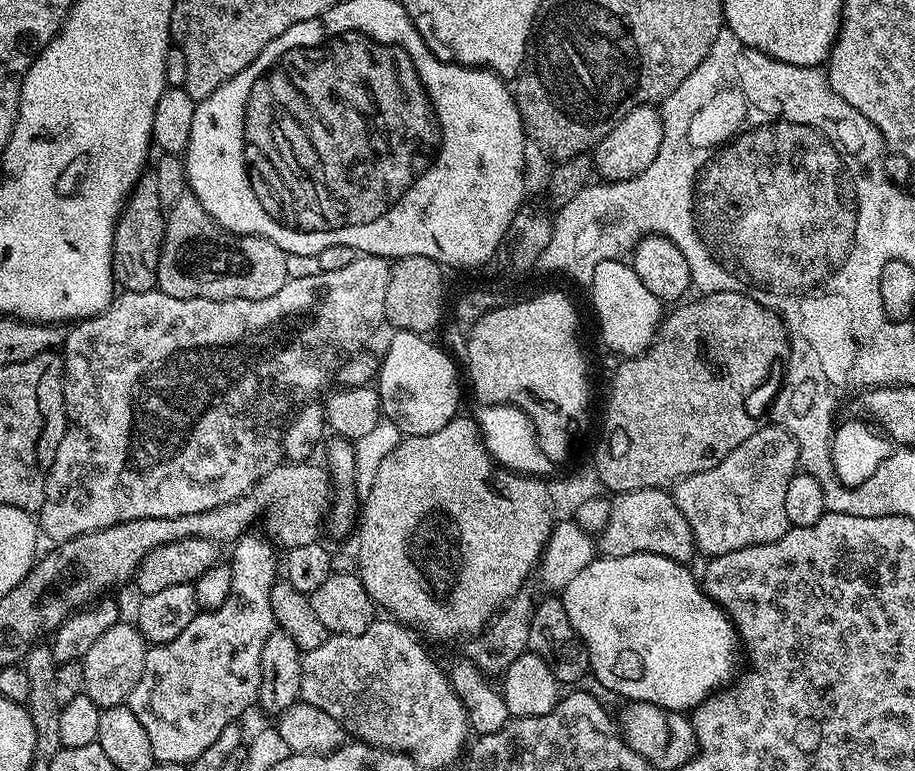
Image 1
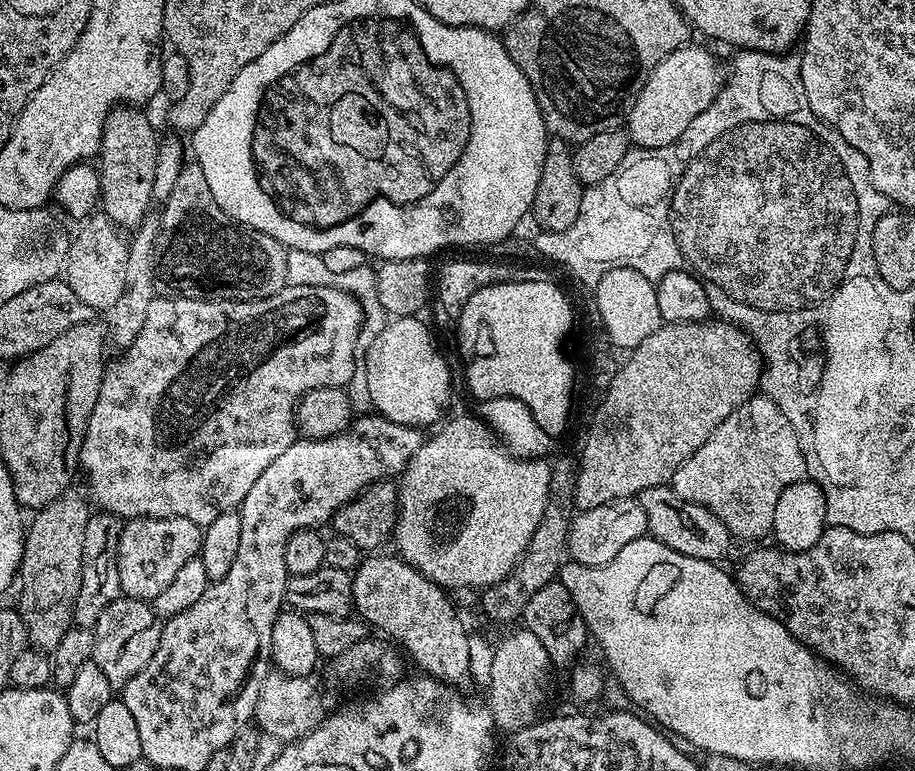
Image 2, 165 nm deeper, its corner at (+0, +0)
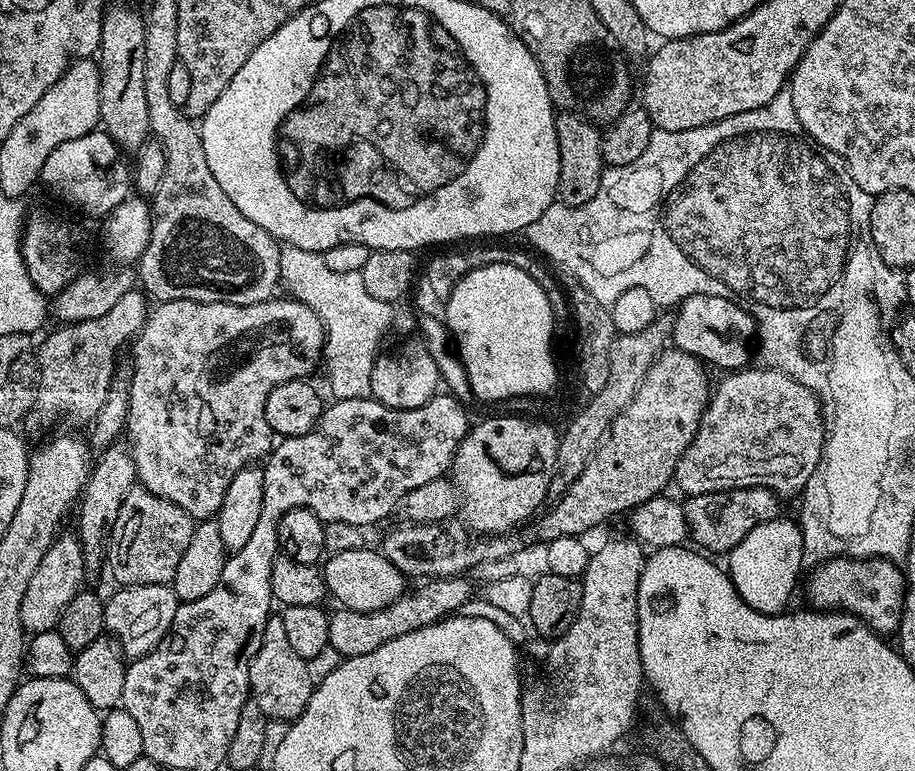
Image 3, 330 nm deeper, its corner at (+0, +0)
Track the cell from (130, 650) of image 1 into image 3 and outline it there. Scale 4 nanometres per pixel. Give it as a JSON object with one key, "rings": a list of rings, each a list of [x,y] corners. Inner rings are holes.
{"rings":[[[147,584],[146,586],[120,586],[112,597],[104,600],[104,626],[109,637],[120,645],[121,653],[129,661],[142,658],[162,642],[174,622],[178,607],[175,590],[167,584]]]}

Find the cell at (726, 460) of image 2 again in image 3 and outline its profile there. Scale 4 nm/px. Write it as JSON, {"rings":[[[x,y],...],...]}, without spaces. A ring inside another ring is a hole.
{"rings":[[[745,366],[739,370],[729,371],[727,375],[725,375],[728,377],[726,377],[717,388],[715,385],[714,391],[709,395],[704,417],[700,419],[698,430],[694,434],[690,446],[682,454],[682,458],[676,467],[674,484],[675,487],[680,487],[681,490],[684,491],[684,494],[688,496],[697,496],[698,494],[706,494],[707,492],[725,492],[731,488],[769,488],[772,492],[787,498],[787,496],[794,495],[795,492],[796,495],[803,493],[804,489],[808,487],[810,474],[814,474],[820,457],[824,455],[826,433],[820,400],[810,389],[806,386],[802,386],[802,382],[798,382],[794,378],[782,374],[776,368],[769,368],[767,366],[759,366],[760,368],[752,367],[753,366]]]}

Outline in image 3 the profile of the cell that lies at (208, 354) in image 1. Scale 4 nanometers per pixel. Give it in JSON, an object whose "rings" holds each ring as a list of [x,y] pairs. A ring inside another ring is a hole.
{"rings":[[[273,298],[263,300],[261,304],[227,304],[226,302],[194,302],[193,300],[166,300],[157,303],[155,307],[149,311],[148,318],[144,322],[143,328],[138,333],[138,340],[141,344],[136,348],[136,360],[134,359],[134,367],[132,369],[132,385],[128,391],[128,422],[126,425],[126,443],[128,449],[132,452],[134,466],[136,467],[137,481],[146,489],[154,494],[158,494],[162,498],[166,498],[170,502],[174,502],[174,506],[182,506],[182,510],[186,510],[193,518],[212,518],[220,511],[222,506],[222,498],[226,498],[226,486],[230,486],[230,482],[234,482],[234,474],[242,471],[243,468],[255,465],[261,458],[267,457],[268,453],[274,447],[274,433],[270,425],[266,422],[266,398],[270,398],[270,390],[274,390],[274,386],[278,386],[287,380],[299,380],[301,378],[311,377],[311,372],[315,370],[316,363],[321,363],[324,354],[324,324],[318,318],[318,314],[314,310],[310,310],[310,306],[306,306],[301,300],[291,298]]]}

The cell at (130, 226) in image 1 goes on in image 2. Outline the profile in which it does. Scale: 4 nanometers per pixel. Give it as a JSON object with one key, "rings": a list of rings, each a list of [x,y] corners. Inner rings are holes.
{"rings":[[[117,106],[109,112],[104,123],[104,133],[98,153],[98,171],[100,175],[99,207],[120,230],[135,230],[139,228],[144,217],[149,215],[153,205],[152,189],[154,187],[154,168],[158,158],[161,141],[156,140],[156,128],[148,121],[148,116],[136,106]]]}

